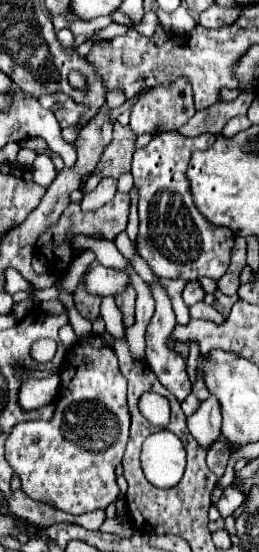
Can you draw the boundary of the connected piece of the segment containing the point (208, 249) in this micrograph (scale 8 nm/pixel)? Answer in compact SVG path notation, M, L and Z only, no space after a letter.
M159 132L153 140L133 154L133 178L135 188L139 192L139 236L137 236L137 250L139 256L151 266L151 270L161 278L183 278L183 280L197 280L197 278L213 278L219 280L229 266L229 254L235 242L235 232L229 228L219 228L211 224L201 212L195 208L191 186L187 184L187 164L191 154L197 150L211 148L215 142L215 134L205 132L201 136L183 136L179 132Z

